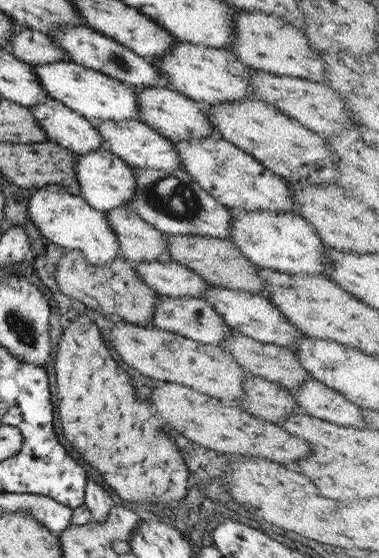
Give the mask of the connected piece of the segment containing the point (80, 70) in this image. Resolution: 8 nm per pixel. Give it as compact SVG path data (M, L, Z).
M68 61L42 63L32 67L32 74L44 94L56 102L67 106L70 110L89 120L138 120L139 104L136 102L136 89L120 84L96 70L78 66Z

